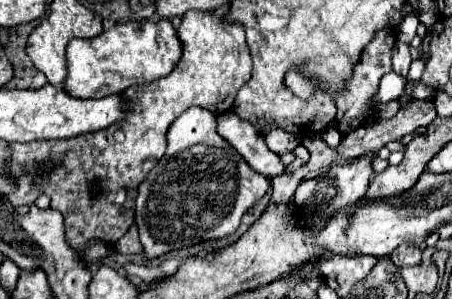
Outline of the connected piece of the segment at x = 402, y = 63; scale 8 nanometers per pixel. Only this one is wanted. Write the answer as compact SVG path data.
M396 43L394 57L392 57L392 69L394 69L394 73L398 73L398 75L402 75L406 79L410 63L412 63L412 59L410 59L408 45L406 43Z

